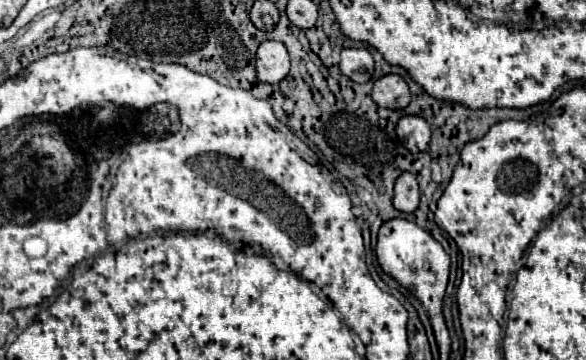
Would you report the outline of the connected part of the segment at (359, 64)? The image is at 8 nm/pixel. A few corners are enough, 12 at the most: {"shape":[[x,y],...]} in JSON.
{"shape":[[346,48],[340,72],[354,82],[368,82],[374,60],[366,48]]}

